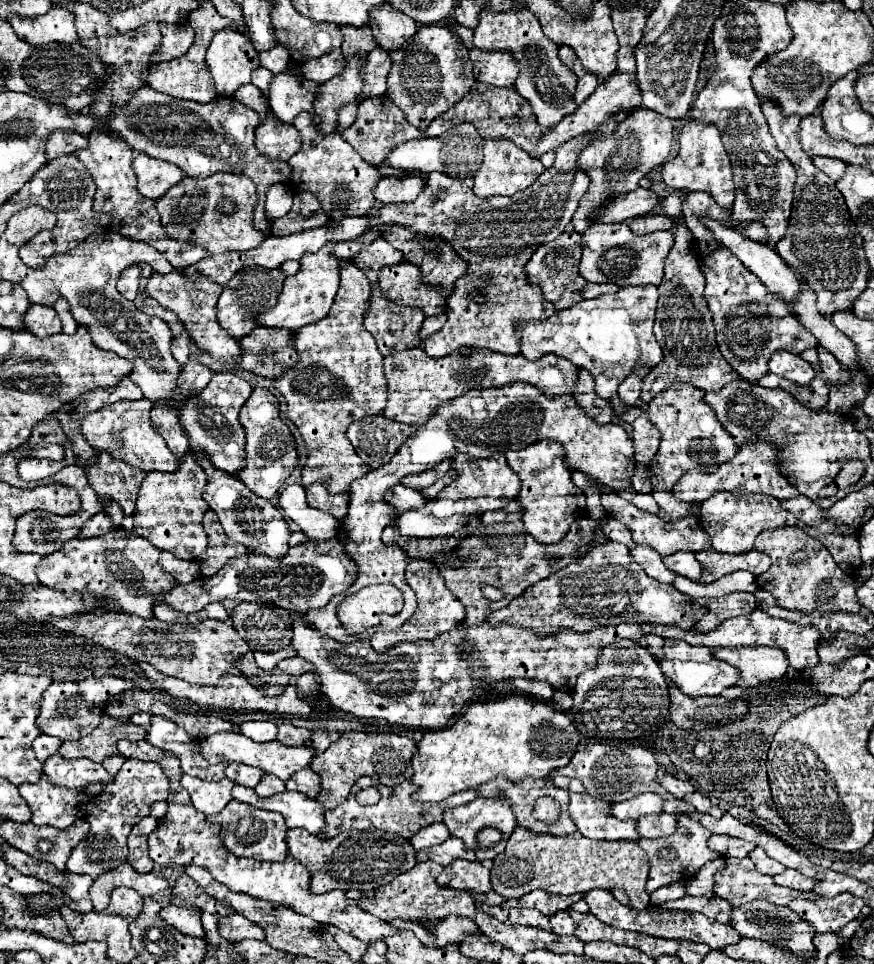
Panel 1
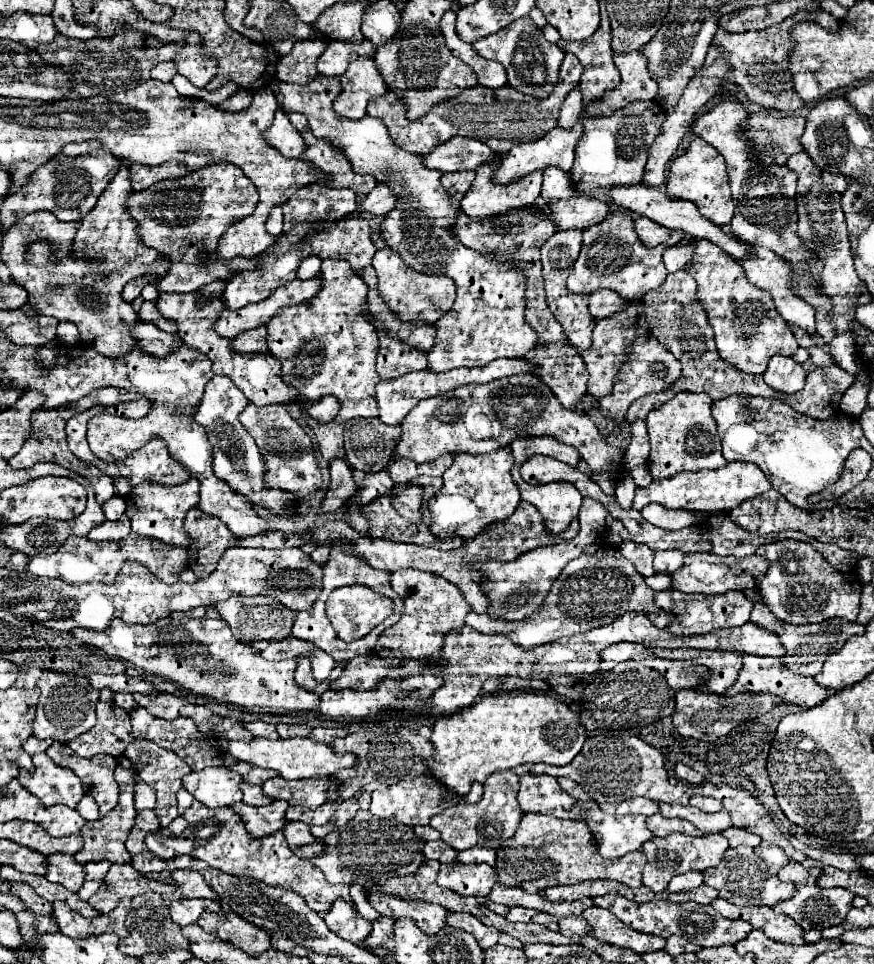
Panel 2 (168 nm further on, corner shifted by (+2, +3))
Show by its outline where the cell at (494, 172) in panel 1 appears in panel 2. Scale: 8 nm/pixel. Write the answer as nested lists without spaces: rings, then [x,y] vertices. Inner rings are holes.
[[[500,161],[496,165],[484,165],[476,171],[476,179],[474,185],[470,187],[470,191],[464,195],[464,199],[460,201],[462,211],[470,217],[470,219],[490,219],[490,217],[498,217],[504,215],[510,209],[520,209],[526,205],[532,205],[534,199],[540,195],[540,187],[542,187],[542,171],[534,171],[528,177],[520,179],[518,183],[510,183],[510,185],[498,185],[492,183],[492,171],[500,165]]]

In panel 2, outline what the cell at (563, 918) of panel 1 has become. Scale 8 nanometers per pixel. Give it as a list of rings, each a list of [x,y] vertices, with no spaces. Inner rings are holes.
[[[564,917],[564,919],[558,919],[560,923],[560,933],[562,935],[588,935],[590,933],[590,925],[586,923],[586,919],[582,917]]]

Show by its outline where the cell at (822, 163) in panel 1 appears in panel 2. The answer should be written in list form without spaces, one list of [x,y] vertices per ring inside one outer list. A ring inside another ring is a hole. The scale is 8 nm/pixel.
[[[822,173],[822,181],[826,183],[826,185],[830,185],[838,195],[842,195],[844,191],[846,191],[846,187],[848,187],[848,181],[846,181],[846,177],[840,177],[840,175],[832,175],[832,173]]]

